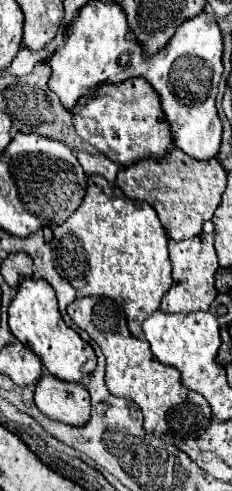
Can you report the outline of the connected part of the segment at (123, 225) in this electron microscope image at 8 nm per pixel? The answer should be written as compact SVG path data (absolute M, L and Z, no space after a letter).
M102 175L88 179L88 191L74 215L66 223L52 229L52 249L56 253L54 265L62 279L66 279L80 295L102 295L118 301L128 315L128 327L134 337L142 335L142 323L148 315L158 311L164 293L172 285L172 265L168 257L168 237L156 211L142 201L128 199L120 187L110 185Z

